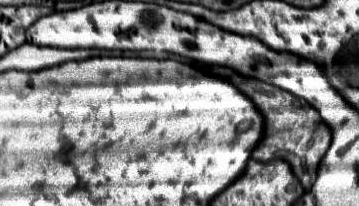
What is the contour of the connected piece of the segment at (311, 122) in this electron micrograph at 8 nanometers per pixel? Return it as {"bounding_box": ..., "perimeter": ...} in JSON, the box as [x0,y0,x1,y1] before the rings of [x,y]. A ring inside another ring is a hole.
{"bounding_box":[202,66,332,190],"perimeter":[[[202,66],[202,68],[208,68],[210,72],[232,80],[232,84],[240,92],[244,92],[250,100],[254,100],[258,110],[264,114],[264,118],[266,118],[266,134],[264,134],[264,140],[260,142],[260,146],[254,150],[254,158],[262,160],[262,162],[274,160],[274,158],[286,160],[292,166],[298,180],[302,182],[304,190],[310,190],[314,186],[316,176],[318,176],[318,166],[320,166],[320,162],[322,162],[322,158],[328,152],[328,146],[332,142],[332,130],[328,128],[328,124],[324,124],[320,120],[320,116],[312,108],[308,108],[304,114],[302,112],[296,114],[292,110],[292,106],[296,106],[300,102],[300,108],[302,108],[302,104],[306,106],[306,102],[298,100],[296,96],[292,96],[286,90],[280,90],[280,88],[276,88],[272,84],[266,84],[266,82],[258,80],[258,78],[252,78],[252,76],[242,76],[242,74],[234,72],[232,68],[226,68],[226,66],[222,70],[218,66]],[[286,100],[290,100],[294,104],[286,104]]]}

